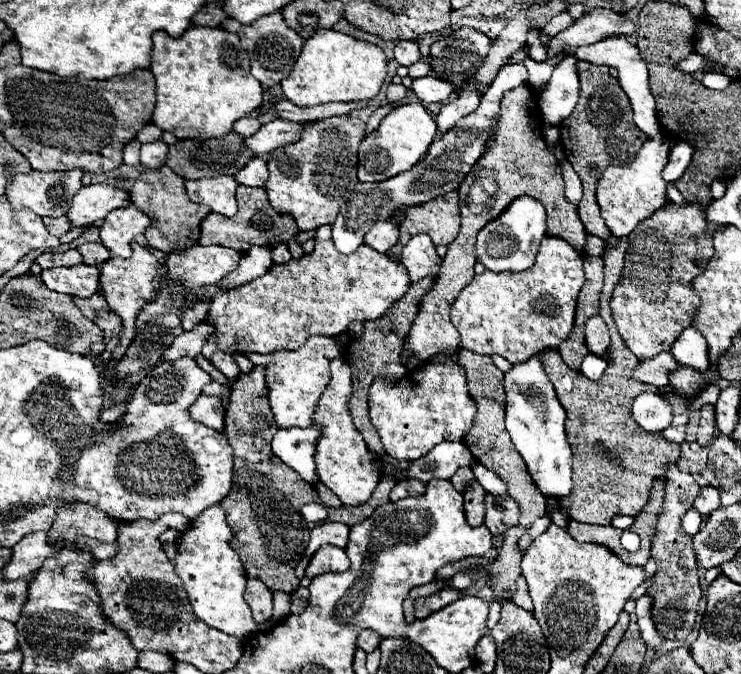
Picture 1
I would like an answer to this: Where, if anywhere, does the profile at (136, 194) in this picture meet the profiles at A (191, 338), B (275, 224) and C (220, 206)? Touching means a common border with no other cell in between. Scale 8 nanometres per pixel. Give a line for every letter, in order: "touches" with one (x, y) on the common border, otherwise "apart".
A: apart
B: touches (199, 227)
C: touches (192, 200)

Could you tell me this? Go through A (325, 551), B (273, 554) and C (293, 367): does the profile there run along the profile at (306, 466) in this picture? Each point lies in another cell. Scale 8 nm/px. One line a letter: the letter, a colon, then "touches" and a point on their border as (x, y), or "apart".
A: apart
B: touches (285, 463)
C: touches (294, 427)

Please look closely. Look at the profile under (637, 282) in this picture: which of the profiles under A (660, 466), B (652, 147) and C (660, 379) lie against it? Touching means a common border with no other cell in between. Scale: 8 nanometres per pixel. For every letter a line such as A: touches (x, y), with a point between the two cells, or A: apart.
A: touches (610, 306)
B: touches (643, 219)
C: touches (655, 356)

